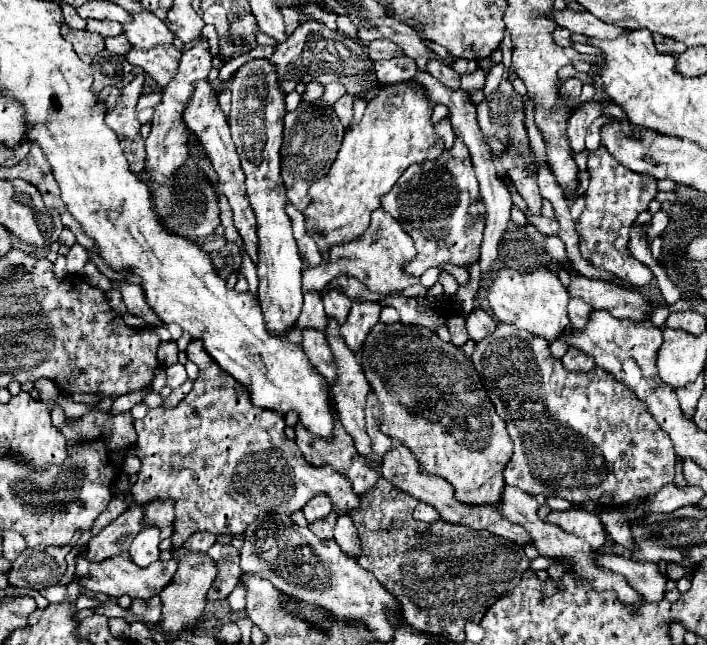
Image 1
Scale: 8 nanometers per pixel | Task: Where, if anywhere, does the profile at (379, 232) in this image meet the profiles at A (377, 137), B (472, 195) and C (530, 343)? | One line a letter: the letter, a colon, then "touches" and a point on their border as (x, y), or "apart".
A: touches (358, 235)
B: touches (411, 239)
C: apart

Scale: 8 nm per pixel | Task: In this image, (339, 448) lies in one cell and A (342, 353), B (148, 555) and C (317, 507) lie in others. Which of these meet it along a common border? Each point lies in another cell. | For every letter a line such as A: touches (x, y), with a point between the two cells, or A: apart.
A: touches (350, 436)
B: apart
C: apart

